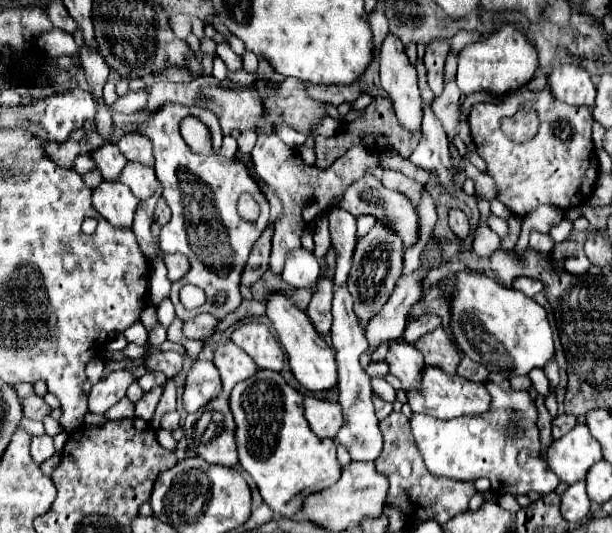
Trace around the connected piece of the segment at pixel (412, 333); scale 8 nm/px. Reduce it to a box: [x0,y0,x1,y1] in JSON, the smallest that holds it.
[405,313,441,345]

